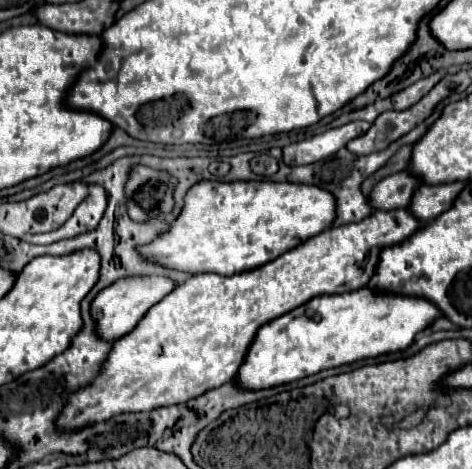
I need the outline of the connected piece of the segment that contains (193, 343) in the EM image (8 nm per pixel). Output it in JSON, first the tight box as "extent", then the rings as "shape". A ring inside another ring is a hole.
{"extent":[57,208,423,428],"shape":[[[407,208],[375,210],[365,220],[327,228],[311,240],[299,244],[297,248],[281,254],[273,262],[267,262],[255,270],[239,272],[233,276],[207,272],[189,278],[185,284],[179,284],[171,294],[167,294],[159,304],[155,304],[129,334],[121,336],[115,342],[107,362],[103,364],[101,374],[91,382],[91,386],[71,394],[69,404],[59,416],[57,424],[61,428],[79,428],[93,422],[109,420],[111,416],[121,412],[143,412],[159,406],[181,404],[199,396],[201,392],[227,384],[237,376],[239,366],[243,364],[257,330],[263,324],[295,310],[297,306],[309,302],[315,296],[339,292],[345,294],[367,286],[377,268],[377,256],[381,248],[389,244],[401,244],[401,240],[405,240],[405,236],[413,236],[413,232],[421,228],[421,224],[423,222],[415,220],[415,216],[409,216]]]}

